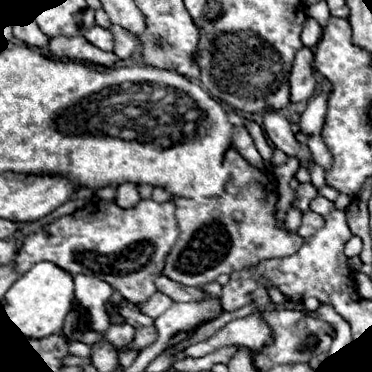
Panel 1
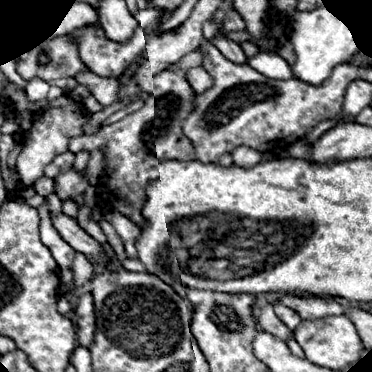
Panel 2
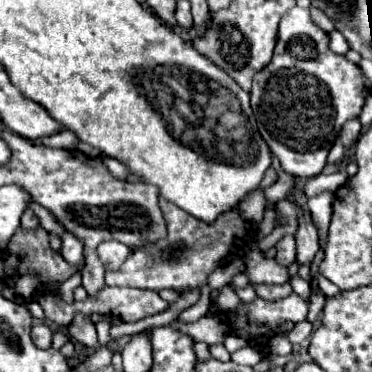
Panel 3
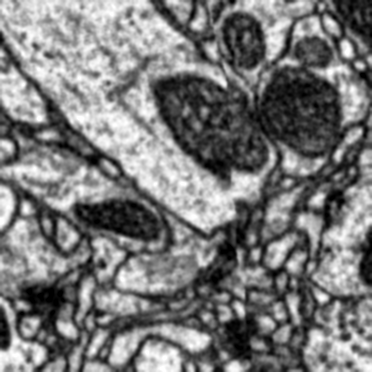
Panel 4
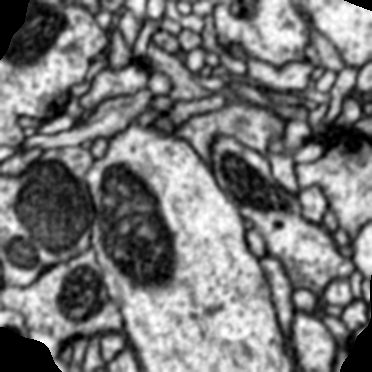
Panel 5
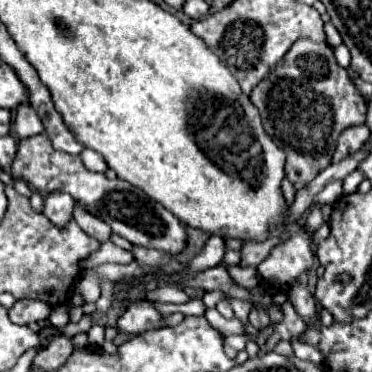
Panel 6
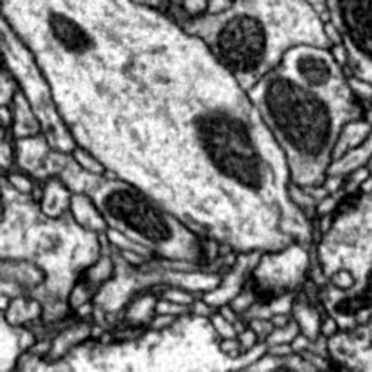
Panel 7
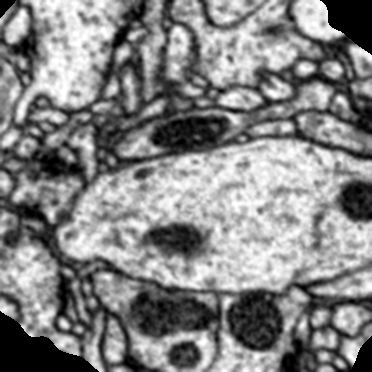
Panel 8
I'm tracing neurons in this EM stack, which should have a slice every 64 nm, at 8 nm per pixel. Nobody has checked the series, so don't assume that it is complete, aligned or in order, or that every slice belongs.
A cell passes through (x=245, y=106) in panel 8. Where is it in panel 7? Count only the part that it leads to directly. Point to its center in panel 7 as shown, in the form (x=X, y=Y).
(x=85, y=215)

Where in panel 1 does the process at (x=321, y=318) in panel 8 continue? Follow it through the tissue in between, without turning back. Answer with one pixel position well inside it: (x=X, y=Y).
(x=104, y=38)

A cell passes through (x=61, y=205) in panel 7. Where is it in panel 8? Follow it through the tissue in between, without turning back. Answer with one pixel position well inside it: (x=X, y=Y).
(x=275, y=88)

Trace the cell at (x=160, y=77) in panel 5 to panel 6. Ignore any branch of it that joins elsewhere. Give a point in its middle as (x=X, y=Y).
(x=248, y=278)

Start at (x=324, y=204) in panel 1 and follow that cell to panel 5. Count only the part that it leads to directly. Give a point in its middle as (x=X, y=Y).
(x=135, y=2)

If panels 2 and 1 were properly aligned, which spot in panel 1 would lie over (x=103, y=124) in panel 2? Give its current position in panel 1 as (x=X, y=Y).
(x=263, y=265)

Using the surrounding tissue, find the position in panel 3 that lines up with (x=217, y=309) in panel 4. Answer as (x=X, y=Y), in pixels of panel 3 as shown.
(x=227, y=298)

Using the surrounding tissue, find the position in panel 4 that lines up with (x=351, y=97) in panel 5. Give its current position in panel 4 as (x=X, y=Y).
(x=67, y=338)

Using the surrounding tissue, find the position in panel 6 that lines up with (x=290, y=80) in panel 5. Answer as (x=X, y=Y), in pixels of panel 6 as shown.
(x=129, y=323)

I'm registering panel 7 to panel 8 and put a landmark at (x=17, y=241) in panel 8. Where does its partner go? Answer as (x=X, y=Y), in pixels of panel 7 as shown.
(x=341, y=274)

